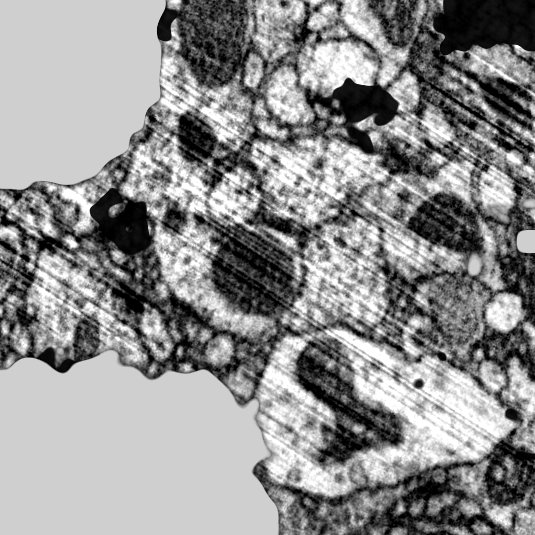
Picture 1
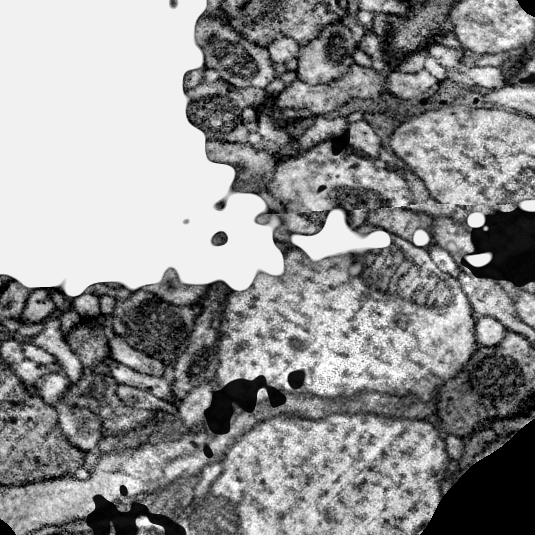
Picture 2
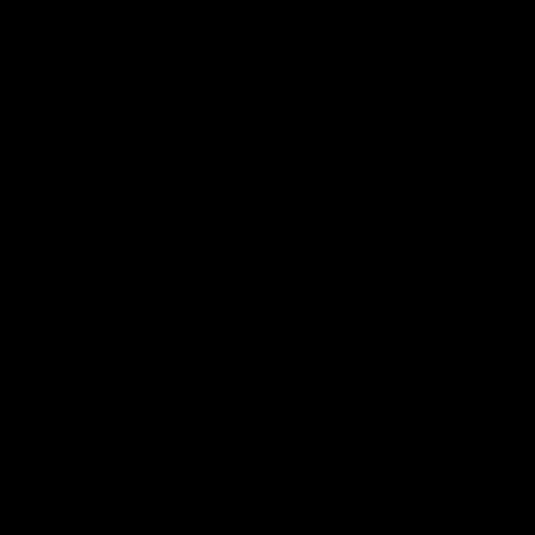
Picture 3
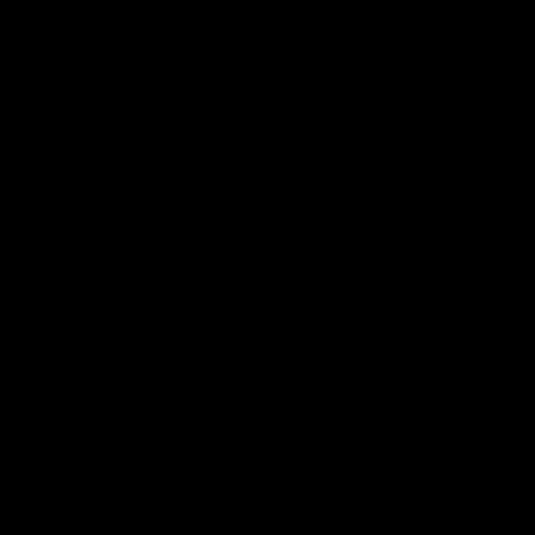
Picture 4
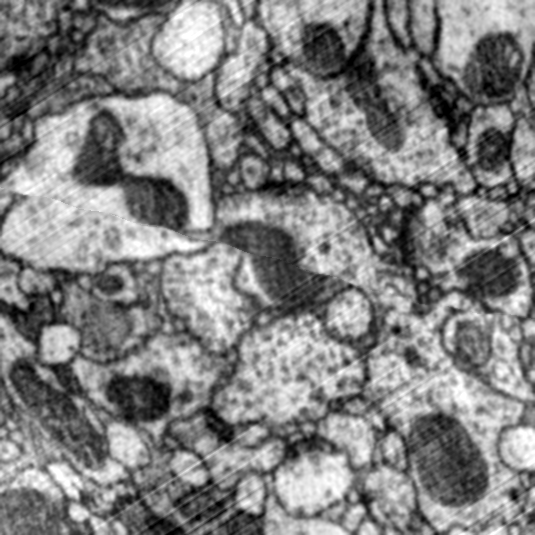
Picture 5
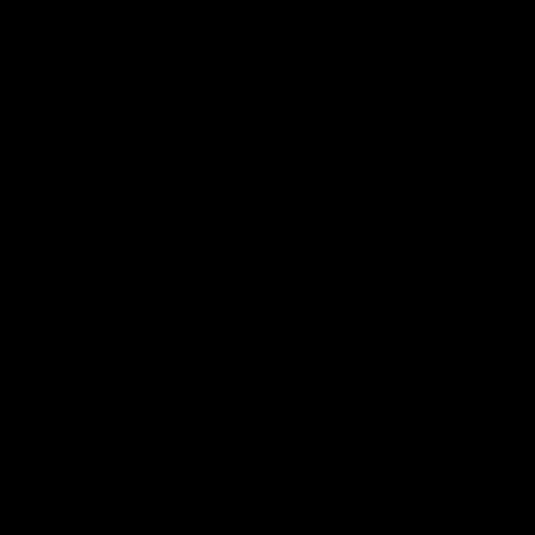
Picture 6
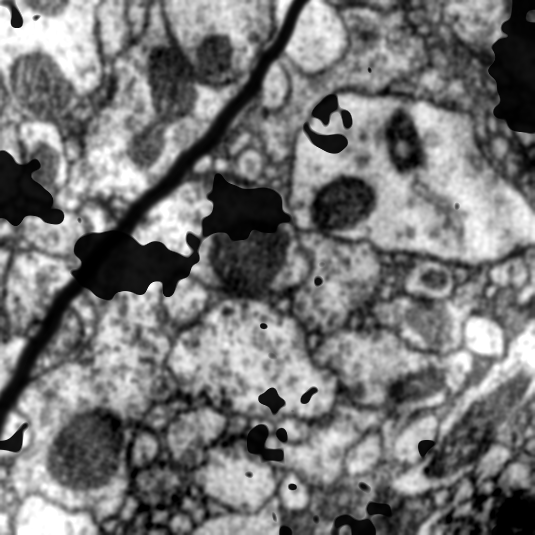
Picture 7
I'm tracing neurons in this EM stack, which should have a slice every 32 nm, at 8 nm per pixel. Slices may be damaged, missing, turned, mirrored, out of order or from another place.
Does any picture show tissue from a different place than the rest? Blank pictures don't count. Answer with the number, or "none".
2

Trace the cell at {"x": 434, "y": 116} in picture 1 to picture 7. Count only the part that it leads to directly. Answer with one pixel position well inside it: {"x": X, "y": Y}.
{"x": 368, "y": 453}

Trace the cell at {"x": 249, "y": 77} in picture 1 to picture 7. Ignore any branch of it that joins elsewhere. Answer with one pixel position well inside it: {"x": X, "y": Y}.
{"x": 145, "y": 449}

